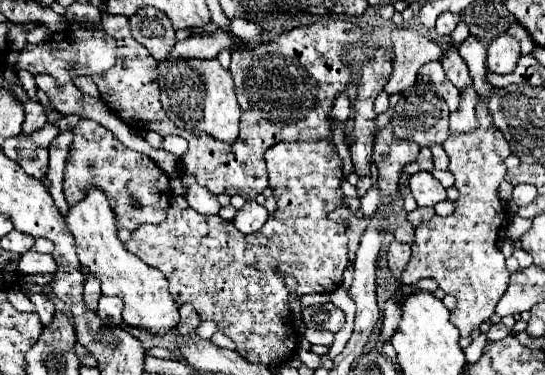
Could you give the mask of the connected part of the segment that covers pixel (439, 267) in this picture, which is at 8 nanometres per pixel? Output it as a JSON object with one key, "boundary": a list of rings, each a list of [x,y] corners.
{"boundary":[[[485,110],[479,112],[477,132],[459,136],[451,134],[445,140],[443,148],[447,150],[447,156],[451,160],[449,172],[455,176],[455,186],[459,188],[461,196],[455,200],[455,212],[451,216],[435,216],[429,222],[423,222],[423,230],[421,226],[419,230],[415,230],[415,242],[421,242],[421,278],[437,280],[443,292],[453,294],[457,298],[457,308],[451,310],[451,322],[457,326],[461,337],[469,337],[483,320],[493,314],[495,304],[499,302],[509,284],[509,270],[505,266],[505,256],[497,248],[497,242],[507,216],[507,210],[503,208],[503,202],[499,198],[499,184],[505,180],[507,168],[503,166],[503,160],[511,154],[511,150],[503,134],[491,124],[491,118]]]}

